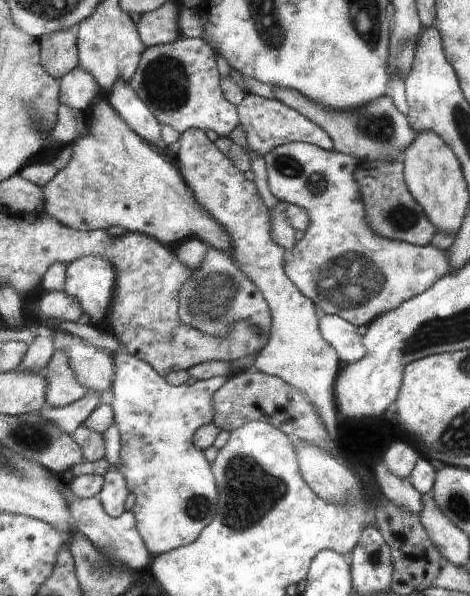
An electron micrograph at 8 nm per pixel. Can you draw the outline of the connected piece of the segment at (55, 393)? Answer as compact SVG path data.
M57 350L42 373L47 378L45 400L52 407L68 406L69 403L86 396L88 392L83 384L75 380L65 350Z

